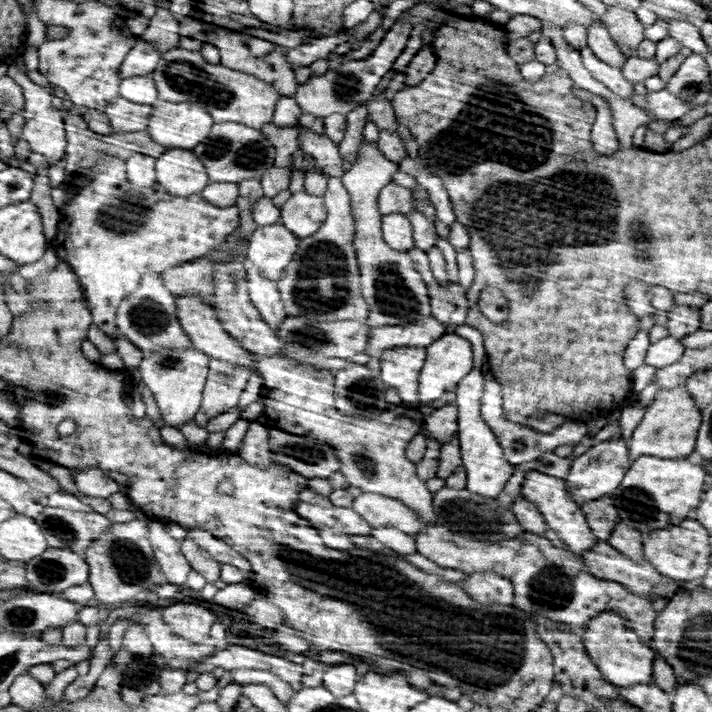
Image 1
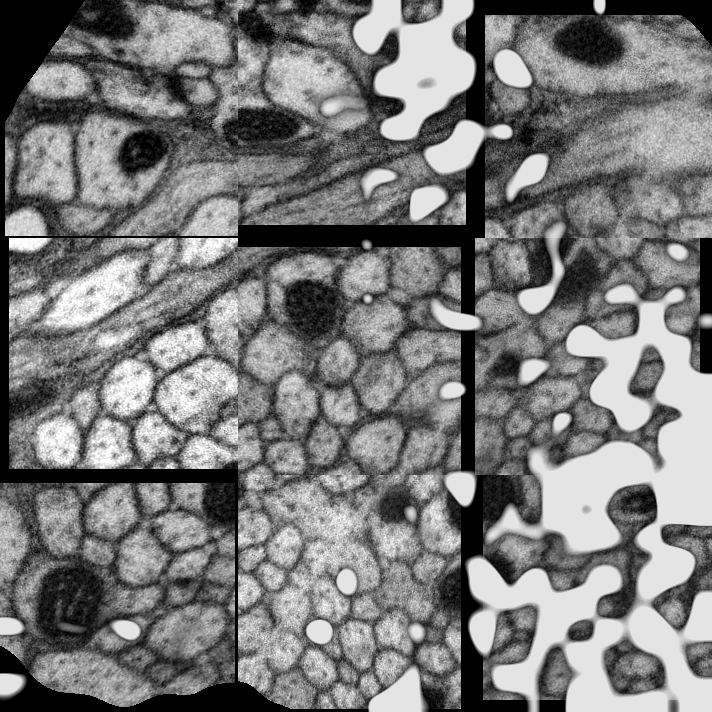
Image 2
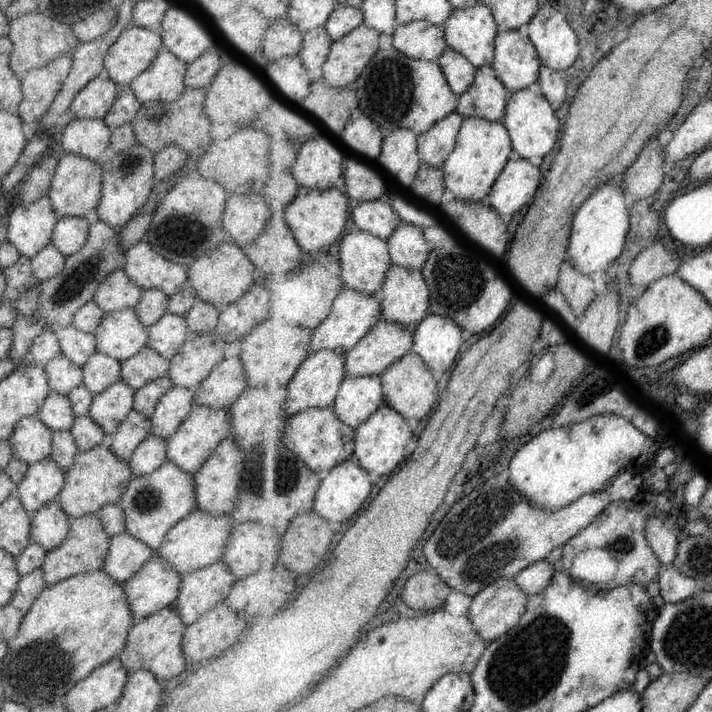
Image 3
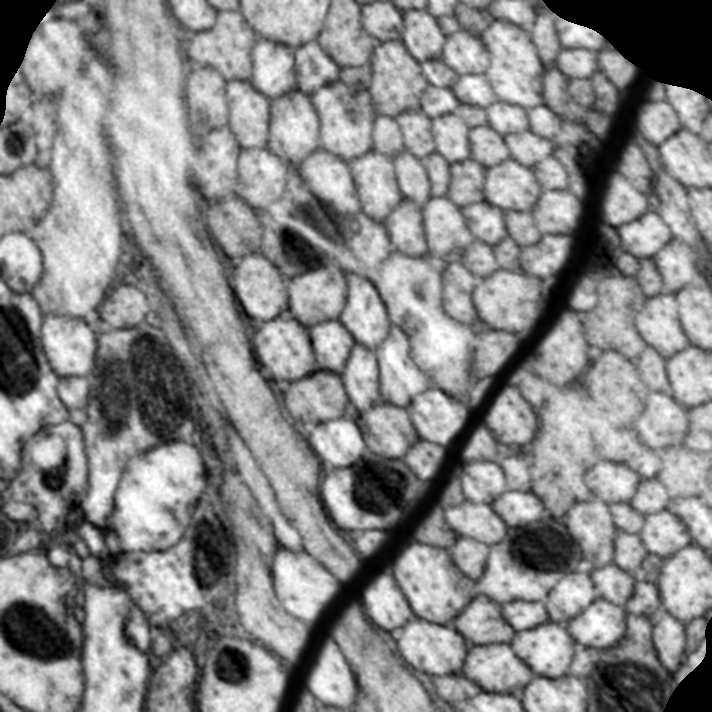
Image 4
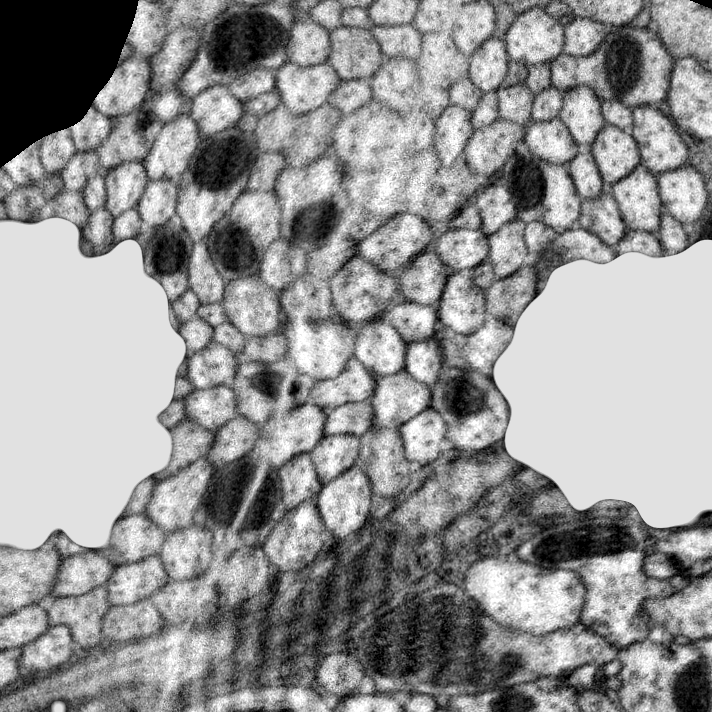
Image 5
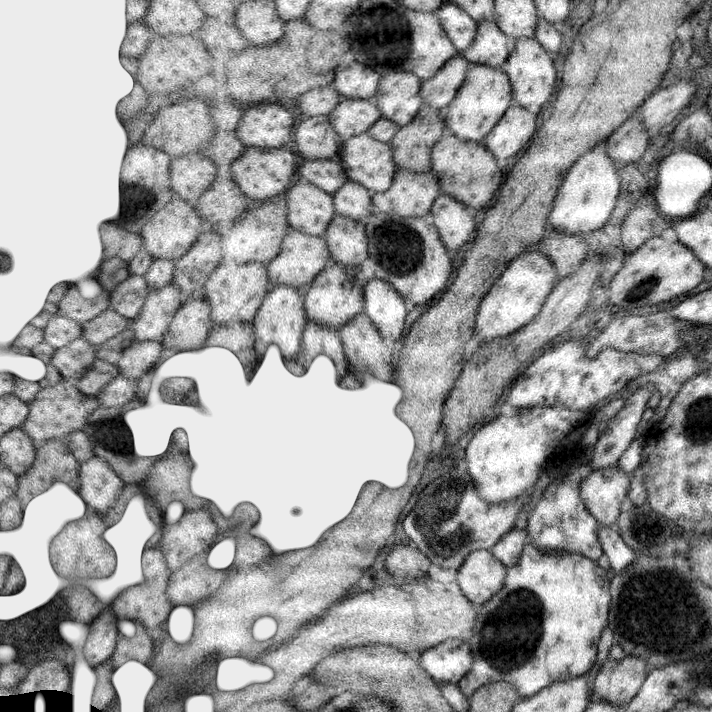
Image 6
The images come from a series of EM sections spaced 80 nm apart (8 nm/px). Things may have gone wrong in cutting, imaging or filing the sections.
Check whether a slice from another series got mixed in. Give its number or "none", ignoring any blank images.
1

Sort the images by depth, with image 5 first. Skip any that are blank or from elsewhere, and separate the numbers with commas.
5, 2, 4, 3, 6

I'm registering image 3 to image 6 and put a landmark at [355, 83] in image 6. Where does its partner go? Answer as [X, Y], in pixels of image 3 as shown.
[361, 141]

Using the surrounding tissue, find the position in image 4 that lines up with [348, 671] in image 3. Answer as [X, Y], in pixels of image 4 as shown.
[97, 197]

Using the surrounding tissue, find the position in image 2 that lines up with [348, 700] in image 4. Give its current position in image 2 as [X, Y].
[72, 312]

